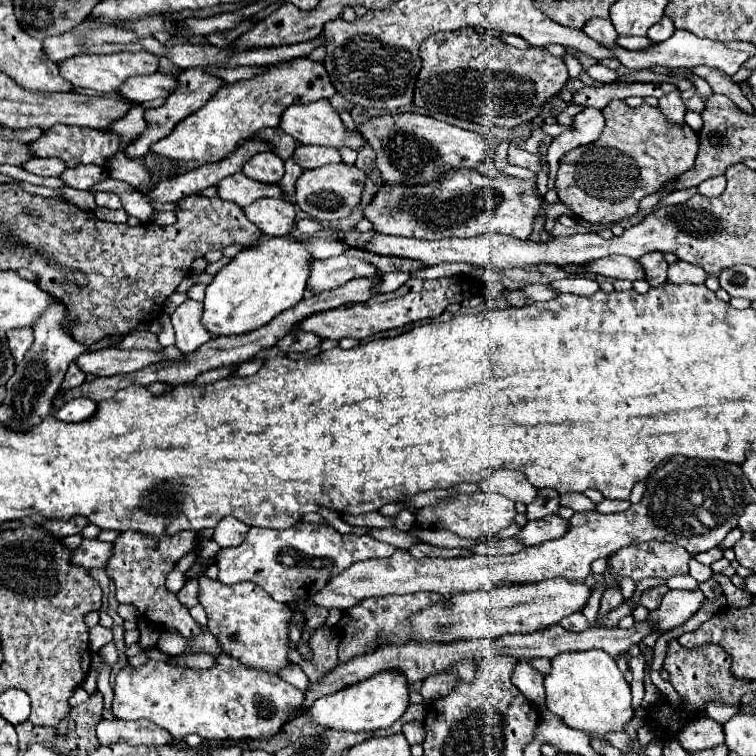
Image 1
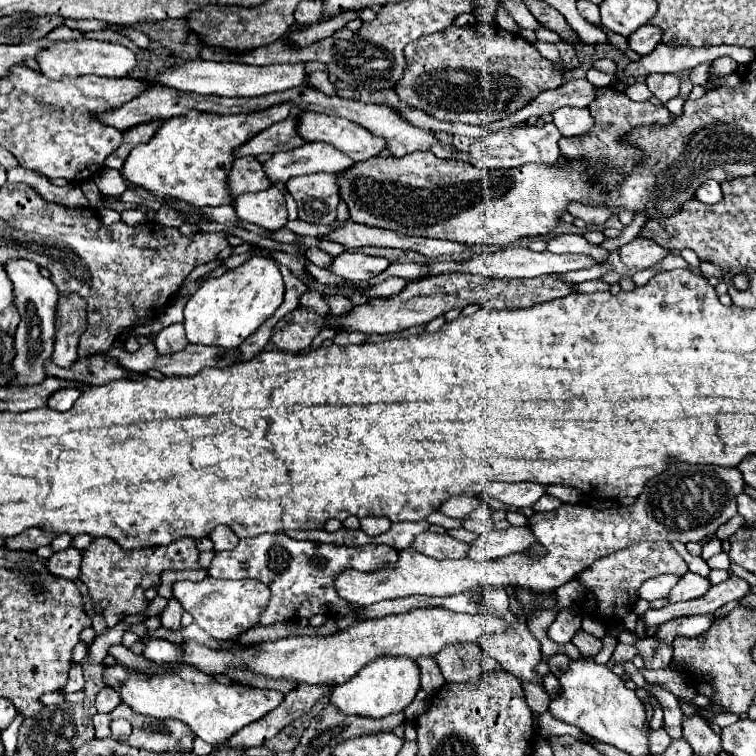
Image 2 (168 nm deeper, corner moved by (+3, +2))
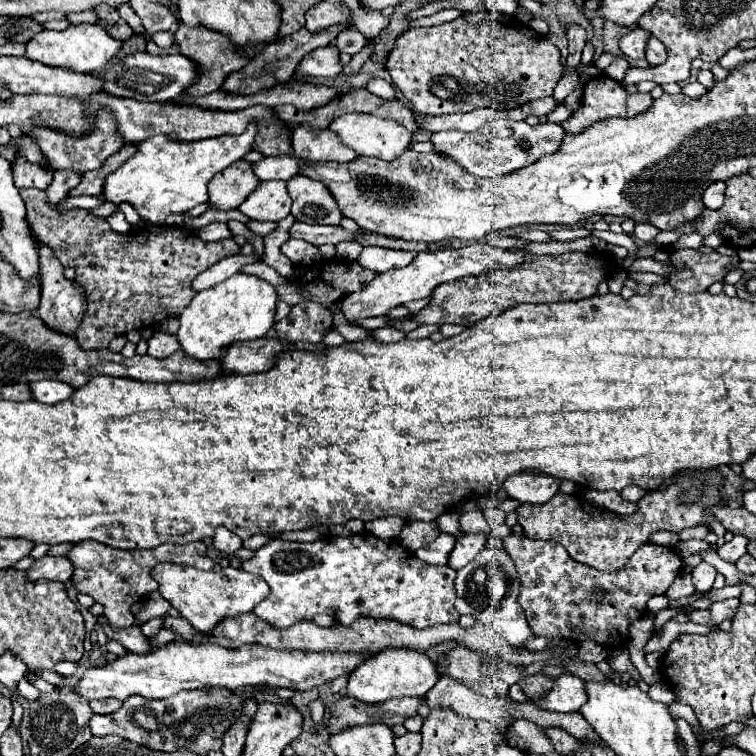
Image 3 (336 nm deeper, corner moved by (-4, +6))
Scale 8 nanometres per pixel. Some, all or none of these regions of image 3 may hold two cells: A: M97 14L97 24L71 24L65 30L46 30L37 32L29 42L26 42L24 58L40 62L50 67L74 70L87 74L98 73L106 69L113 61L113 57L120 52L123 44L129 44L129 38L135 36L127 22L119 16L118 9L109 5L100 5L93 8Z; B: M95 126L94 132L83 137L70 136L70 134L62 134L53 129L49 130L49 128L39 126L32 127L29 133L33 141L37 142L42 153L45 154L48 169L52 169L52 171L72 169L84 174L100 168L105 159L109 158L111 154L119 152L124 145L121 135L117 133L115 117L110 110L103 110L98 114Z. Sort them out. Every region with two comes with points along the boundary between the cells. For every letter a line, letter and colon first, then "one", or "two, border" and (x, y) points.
A: two, border (97, 25), (100, 25), (113, 38), (123, 43)
B: one

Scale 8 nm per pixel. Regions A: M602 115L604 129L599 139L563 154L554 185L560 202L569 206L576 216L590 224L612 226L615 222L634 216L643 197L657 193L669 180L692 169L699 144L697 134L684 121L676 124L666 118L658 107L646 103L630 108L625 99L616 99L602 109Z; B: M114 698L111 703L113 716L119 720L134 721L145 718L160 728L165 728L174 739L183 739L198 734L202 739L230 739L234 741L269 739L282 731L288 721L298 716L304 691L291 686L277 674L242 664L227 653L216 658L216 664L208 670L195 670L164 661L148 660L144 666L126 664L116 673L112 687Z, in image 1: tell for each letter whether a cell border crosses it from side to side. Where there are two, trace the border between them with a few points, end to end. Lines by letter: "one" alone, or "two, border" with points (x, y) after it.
A: one
B: one

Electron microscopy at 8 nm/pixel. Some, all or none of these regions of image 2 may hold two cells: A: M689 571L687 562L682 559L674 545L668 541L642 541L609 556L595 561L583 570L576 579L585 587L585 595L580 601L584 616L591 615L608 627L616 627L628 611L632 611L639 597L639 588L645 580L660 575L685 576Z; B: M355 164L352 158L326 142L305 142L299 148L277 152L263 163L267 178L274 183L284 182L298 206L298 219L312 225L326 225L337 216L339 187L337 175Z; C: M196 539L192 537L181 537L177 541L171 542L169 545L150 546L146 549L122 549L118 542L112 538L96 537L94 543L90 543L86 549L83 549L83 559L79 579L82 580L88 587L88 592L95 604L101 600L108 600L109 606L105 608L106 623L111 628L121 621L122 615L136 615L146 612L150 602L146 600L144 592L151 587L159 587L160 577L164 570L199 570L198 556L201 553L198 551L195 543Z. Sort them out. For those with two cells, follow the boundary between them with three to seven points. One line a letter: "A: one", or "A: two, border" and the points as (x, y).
A: one
B: two, border (336, 175), (333, 172), (313, 172), (292, 176), (284, 182)
C: one

